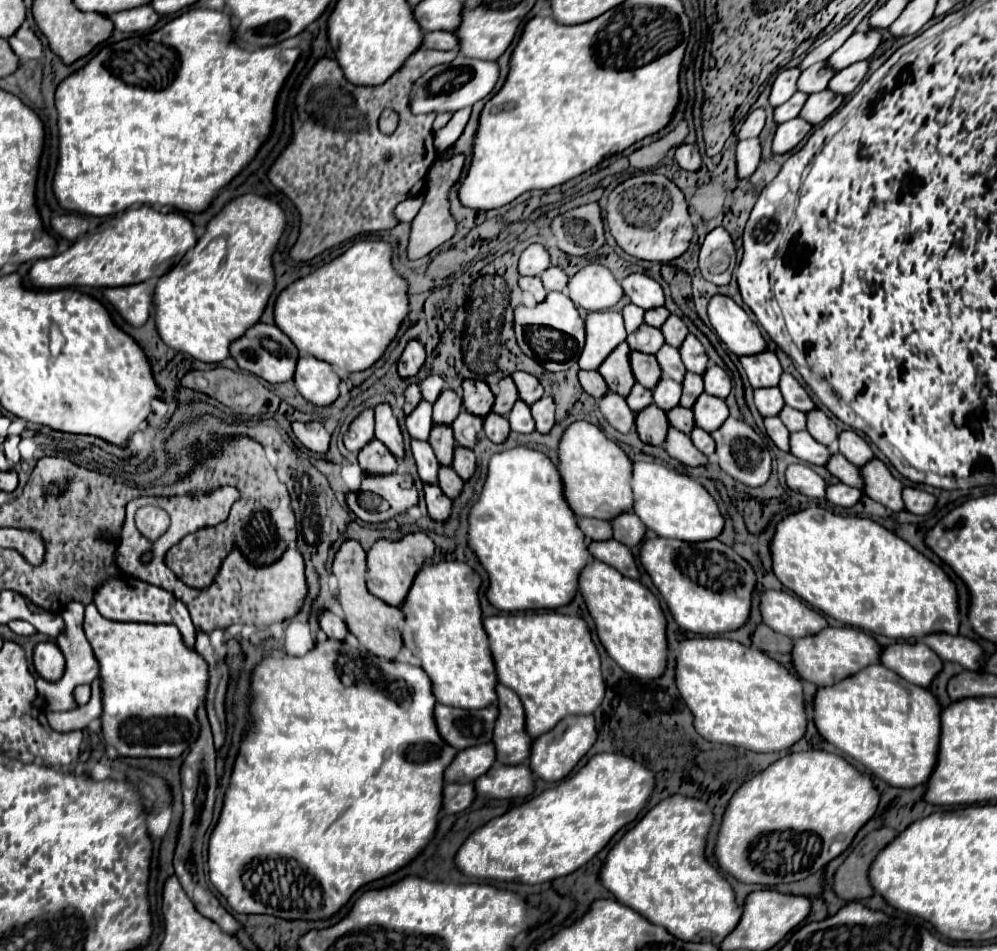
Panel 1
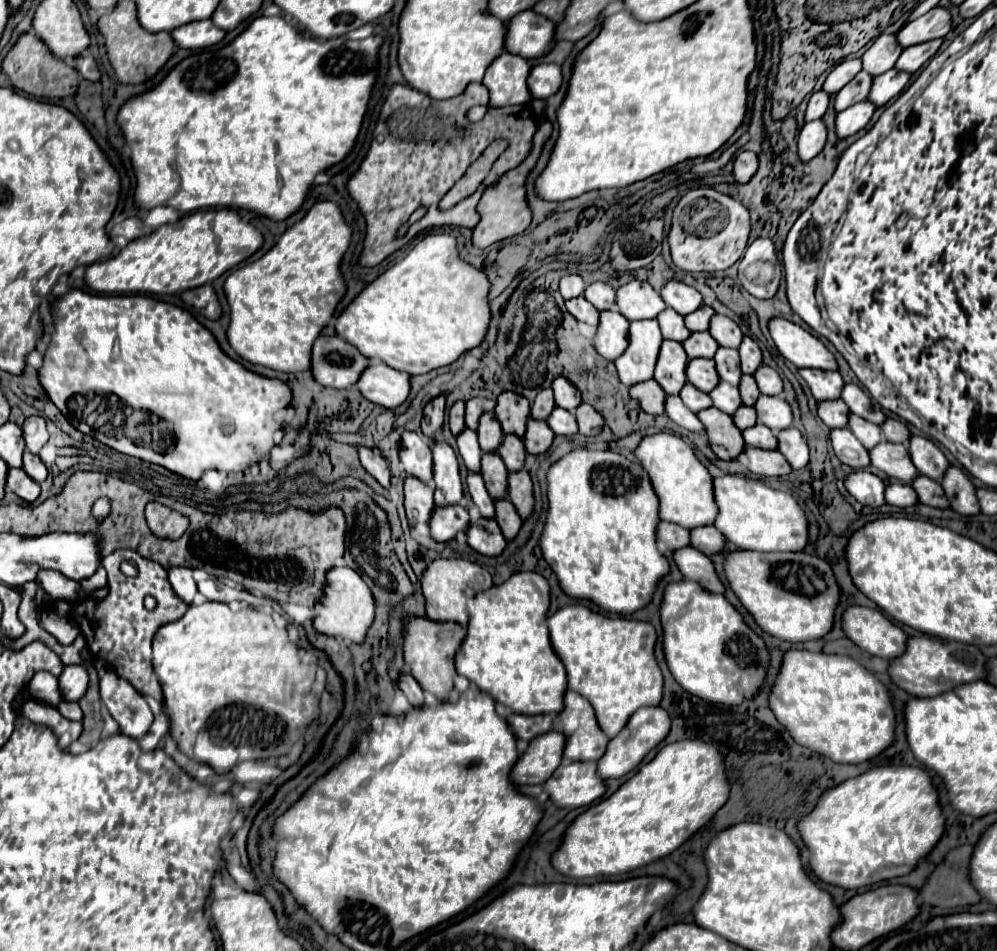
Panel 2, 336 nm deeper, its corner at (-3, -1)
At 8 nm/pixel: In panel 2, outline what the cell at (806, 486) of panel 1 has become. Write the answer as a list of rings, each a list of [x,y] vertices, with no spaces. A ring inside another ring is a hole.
[[[857,471],[857,473],[847,475],[845,487],[863,505],[869,505],[869,507],[885,505],[887,483],[881,477],[869,473],[869,471]]]

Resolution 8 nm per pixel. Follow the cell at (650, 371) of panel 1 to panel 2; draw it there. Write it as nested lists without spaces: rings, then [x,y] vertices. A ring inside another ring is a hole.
[[[691,359],[687,377],[689,377],[691,385],[695,385],[697,389],[701,389],[705,393],[713,391],[719,383],[719,375],[717,375],[713,359]]]

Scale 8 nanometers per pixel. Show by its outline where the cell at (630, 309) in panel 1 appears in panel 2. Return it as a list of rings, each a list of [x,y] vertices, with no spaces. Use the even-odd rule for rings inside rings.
[[[665,309],[659,317],[657,317],[661,331],[665,331],[665,339],[673,339],[673,341],[685,341],[689,339],[689,335],[693,331],[689,331],[685,327],[685,317],[679,315],[675,309]]]

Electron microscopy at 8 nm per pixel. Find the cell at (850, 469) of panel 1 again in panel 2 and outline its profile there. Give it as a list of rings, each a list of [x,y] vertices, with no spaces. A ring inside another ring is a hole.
[[[921,475],[911,485],[913,485],[913,489],[917,489],[917,495],[921,497],[921,503],[931,505],[931,507],[939,507],[939,509],[949,507],[949,499],[945,497],[945,489],[941,487],[939,481],[933,481],[933,479]]]

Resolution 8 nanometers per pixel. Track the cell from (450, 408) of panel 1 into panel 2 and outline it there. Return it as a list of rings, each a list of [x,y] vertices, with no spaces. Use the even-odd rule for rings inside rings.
[[[483,415],[481,417],[481,425],[479,425],[479,443],[481,449],[485,449],[485,453],[495,453],[505,437],[501,427],[495,427],[495,417],[493,415]]]

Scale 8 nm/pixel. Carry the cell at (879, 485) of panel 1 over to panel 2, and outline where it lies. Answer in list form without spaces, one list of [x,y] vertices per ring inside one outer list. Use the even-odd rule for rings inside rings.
[[[961,465],[951,467],[941,485],[945,487],[953,511],[961,515],[977,515],[981,511],[973,477]]]

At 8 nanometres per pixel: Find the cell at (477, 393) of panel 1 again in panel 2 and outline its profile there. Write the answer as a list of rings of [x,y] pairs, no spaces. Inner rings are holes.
[[[505,391],[497,399],[495,413],[497,413],[505,433],[523,437],[525,425],[529,421],[529,409],[531,409],[531,403],[529,403],[527,397],[513,393],[513,391]]]

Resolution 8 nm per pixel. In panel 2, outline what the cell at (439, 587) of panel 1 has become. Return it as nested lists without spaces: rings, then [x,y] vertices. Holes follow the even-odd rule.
[[[515,573],[501,587],[493,587],[469,603],[471,619],[465,647],[459,649],[457,673],[473,681],[481,691],[521,713],[561,713],[565,709],[567,673],[559,655],[551,647],[547,611],[551,607],[549,581],[539,573]]]

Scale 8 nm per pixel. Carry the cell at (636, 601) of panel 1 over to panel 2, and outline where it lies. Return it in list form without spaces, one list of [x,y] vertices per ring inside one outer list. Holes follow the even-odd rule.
[[[695,581],[671,583],[661,605],[665,629],[665,657],[677,683],[709,701],[721,705],[741,705],[753,699],[767,681],[771,655],[765,639],[753,631],[735,605],[721,593],[709,593]]]

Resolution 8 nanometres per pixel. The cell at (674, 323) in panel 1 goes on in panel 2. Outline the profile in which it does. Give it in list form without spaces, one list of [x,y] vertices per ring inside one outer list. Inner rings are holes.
[[[727,315],[713,317],[713,325],[709,327],[709,333],[719,341],[721,347],[739,349],[741,341],[743,341],[741,327],[731,317],[727,317]]]

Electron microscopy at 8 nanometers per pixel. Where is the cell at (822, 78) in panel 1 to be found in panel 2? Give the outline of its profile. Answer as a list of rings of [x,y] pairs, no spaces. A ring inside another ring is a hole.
[[[885,31],[863,53],[863,57],[861,57],[863,71],[867,71],[871,75],[881,75],[895,67],[901,53],[903,53],[903,47],[897,43],[897,35]]]

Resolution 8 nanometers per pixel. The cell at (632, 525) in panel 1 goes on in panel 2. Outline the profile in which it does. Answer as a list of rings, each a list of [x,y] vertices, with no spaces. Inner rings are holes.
[[[713,525],[697,527],[697,529],[691,529],[691,533],[693,533],[693,545],[691,547],[697,547],[707,555],[717,555],[717,553],[725,551],[727,537],[717,527],[713,527]]]

